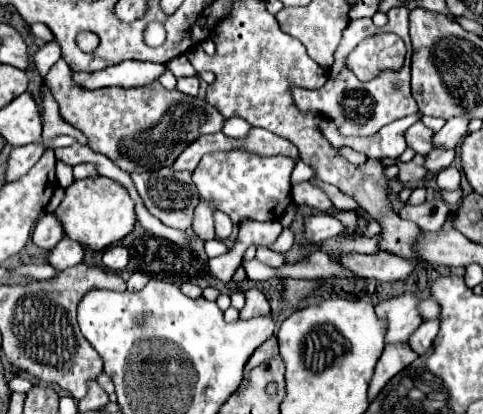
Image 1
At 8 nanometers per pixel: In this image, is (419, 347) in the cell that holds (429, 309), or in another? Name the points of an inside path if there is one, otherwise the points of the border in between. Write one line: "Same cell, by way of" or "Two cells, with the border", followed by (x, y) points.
Two cells, with the border (424, 321), (428, 322), (438, 319)

